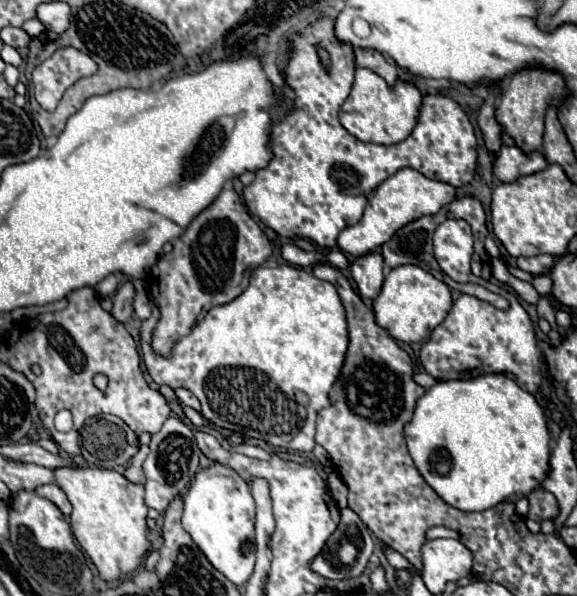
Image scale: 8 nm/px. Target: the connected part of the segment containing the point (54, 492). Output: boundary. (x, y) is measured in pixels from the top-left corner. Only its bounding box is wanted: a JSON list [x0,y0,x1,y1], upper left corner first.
[34,483,72,517]

